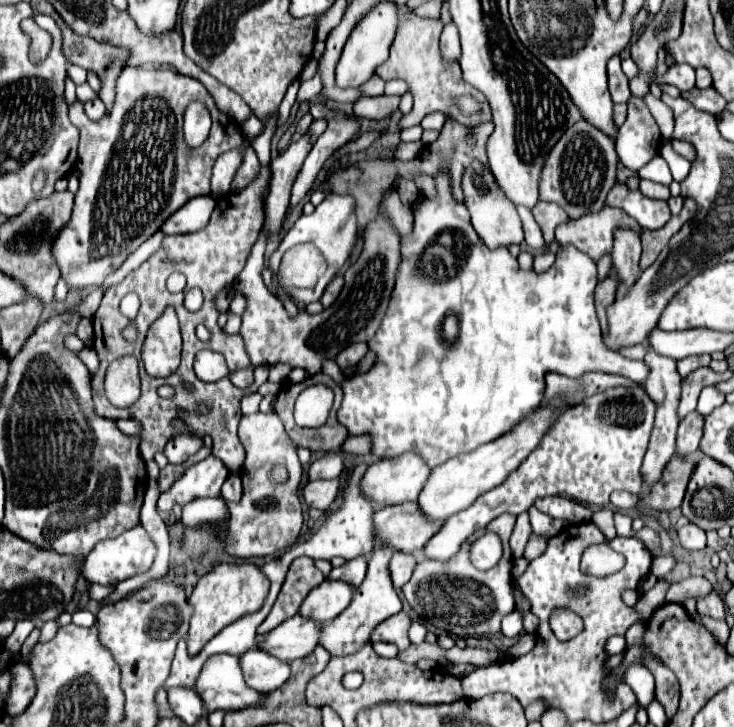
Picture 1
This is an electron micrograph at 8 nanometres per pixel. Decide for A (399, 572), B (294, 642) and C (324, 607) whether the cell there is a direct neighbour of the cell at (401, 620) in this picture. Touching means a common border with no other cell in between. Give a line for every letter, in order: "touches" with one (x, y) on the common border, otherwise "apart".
A: apart
B: apart
C: apart

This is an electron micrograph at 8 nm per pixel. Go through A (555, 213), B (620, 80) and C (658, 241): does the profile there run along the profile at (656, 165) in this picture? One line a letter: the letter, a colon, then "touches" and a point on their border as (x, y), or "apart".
A: apart
B: apart
C: apart

